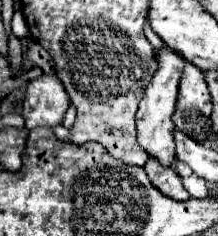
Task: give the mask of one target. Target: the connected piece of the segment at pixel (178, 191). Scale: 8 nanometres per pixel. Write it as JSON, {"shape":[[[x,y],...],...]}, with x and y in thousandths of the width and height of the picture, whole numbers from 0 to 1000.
{"shape":[[[683,669],[665,695],[665,729],[683,737],[693,780],[739,805],[739,822],[794,847],[867,847],[867,814],[849,814],[839,771],[794,712],[757,712],[711,669]]]}

